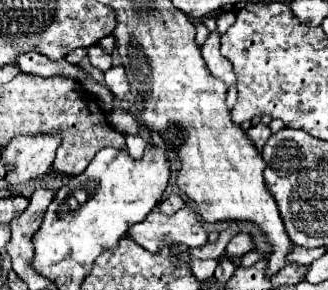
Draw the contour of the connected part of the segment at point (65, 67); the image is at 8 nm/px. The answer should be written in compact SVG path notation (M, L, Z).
M27 52L23 56L19 56L19 68L27 74L37 74L37 76L65 76L65 78L71 78L75 82L81 82L81 86L91 92L93 96L97 96L97 102L99 106L105 110L105 112L111 112L113 110L113 104L115 104L115 98L113 94L107 90L107 86L99 84L87 70L83 70L81 66L75 66L75 64L69 64L65 58L63 60L49 60L47 56L43 54L37 54L37 52Z

